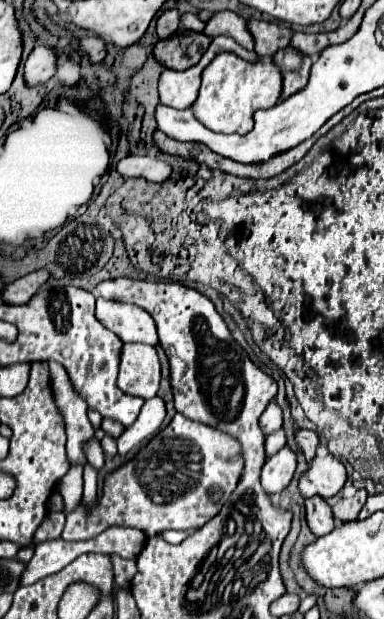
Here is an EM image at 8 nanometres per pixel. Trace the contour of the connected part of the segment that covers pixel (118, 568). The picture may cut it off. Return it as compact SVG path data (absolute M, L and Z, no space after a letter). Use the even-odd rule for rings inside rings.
M113 556L113 570L115 570L115 584L129 586L129 582L133 580L133 576L137 572L135 560L125 560L121 556Z

